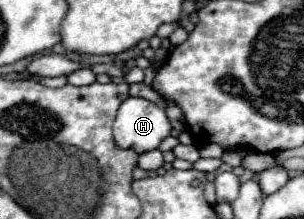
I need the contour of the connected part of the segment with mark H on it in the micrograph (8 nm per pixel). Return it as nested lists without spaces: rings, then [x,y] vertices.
[[[129,96],[113,122],[115,144],[123,150],[131,148],[137,154],[159,148],[161,140],[171,132],[171,122],[163,108],[145,98]]]

